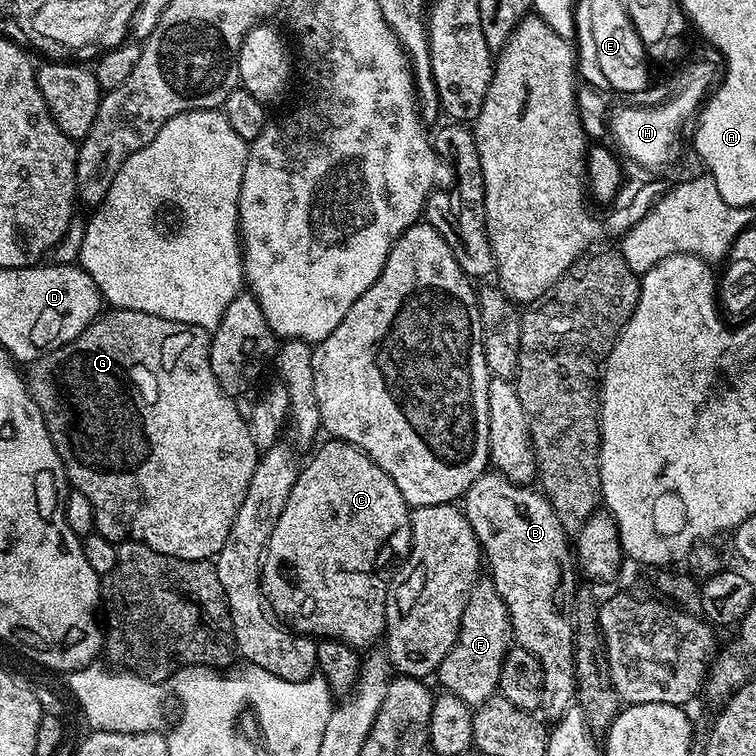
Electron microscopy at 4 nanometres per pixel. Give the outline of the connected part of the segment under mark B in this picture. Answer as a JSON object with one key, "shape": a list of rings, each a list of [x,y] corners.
{"shape":[[[485,470],[483,474],[476,479],[467,492],[462,497],[462,511],[464,517],[470,522],[470,526],[476,535],[476,541],[480,543],[482,549],[483,559],[492,567],[490,579],[492,585],[498,590],[498,594],[502,598],[502,602],[508,607],[508,617],[512,623],[512,635],[515,643],[521,648],[530,650],[538,658],[538,662],[542,662],[542,670],[544,671],[544,685],[542,686],[542,702],[540,703],[539,711],[543,713],[549,721],[555,722],[559,720],[560,716],[567,712],[569,708],[573,707],[576,699],[576,679],[574,678],[574,642],[572,641],[572,629],[574,627],[574,620],[570,613],[574,608],[574,601],[578,595],[576,589],[576,578],[578,579],[577,569],[574,567],[574,552],[570,547],[569,533],[564,531],[562,522],[558,522],[558,514],[554,514],[554,510],[550,506],[550,502],[545,498],[543,492],[537,490],[532,486],[525,486],[523,484],[515,484],[510,478],[506,478],[498,471]]]}

